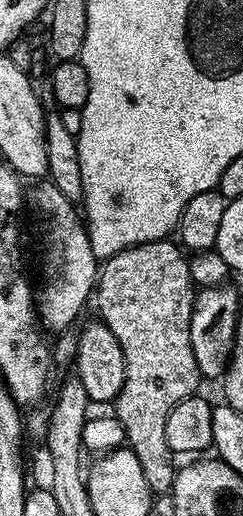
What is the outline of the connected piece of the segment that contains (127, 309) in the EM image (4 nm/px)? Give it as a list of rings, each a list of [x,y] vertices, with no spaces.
[[[143,242],[118,252],[99,267],[94,291],[94,306],[96,302],[99,321],[104,322],[106,328],[113,332],[125,357],[125,383],[114,401],[114,418],[122,424],[127,449],[138,456],[146,484],[150,484],[156,496],[167,495],[171,491],[178,469],[177,463],[172,463],[174,455],[170,444],[166,444],[166,416],[170,416],[170,412],[183,398],[193,397],[197,393],[196,385],[202,382],[194,348],[191,346],[191,314],[194,312],[198,290],[192,284],[189,255],[173,242]]]

